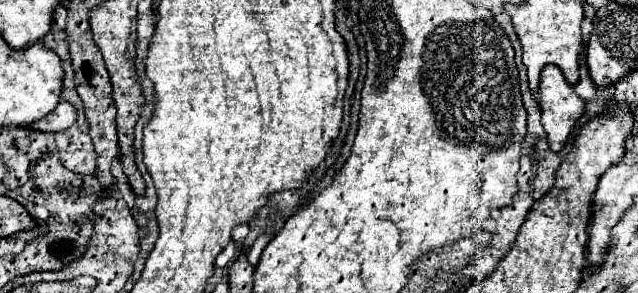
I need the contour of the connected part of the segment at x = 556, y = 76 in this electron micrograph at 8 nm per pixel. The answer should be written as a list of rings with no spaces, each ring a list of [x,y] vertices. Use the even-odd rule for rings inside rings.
[[[547,65],[541,73],[539,83],[539,109],[541,109],[541,125],[547,133],[547,141],[551,151],[561,151],[569,131],[575,125],[575,117],[583,115],[585,103],[573,87],[563,77],[561,69],[555,65]]]

